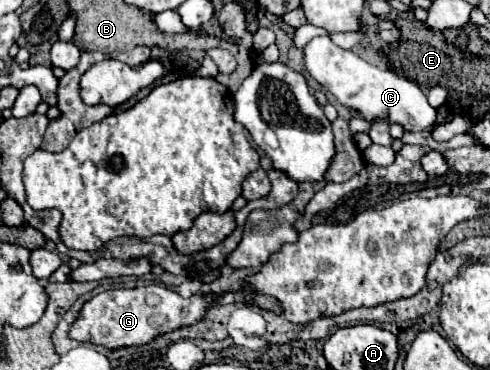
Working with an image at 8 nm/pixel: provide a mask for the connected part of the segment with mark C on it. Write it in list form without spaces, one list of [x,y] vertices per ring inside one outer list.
[[[316,36],[304,48],[308,72],[328,88],[340,104],[362,114],[364,120],[386,120],[388,124],[400,124],[406,132],[432,132],[436,128],[436,108],[426,100],[420,86],[392,70],[382,70],[368,64],[352,50],[342,50],[328,36]]]

